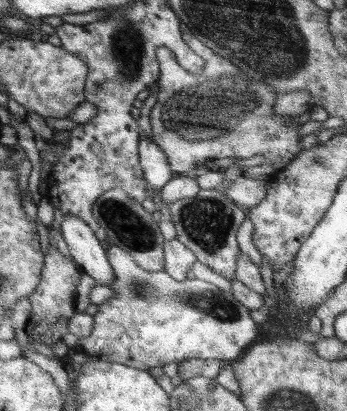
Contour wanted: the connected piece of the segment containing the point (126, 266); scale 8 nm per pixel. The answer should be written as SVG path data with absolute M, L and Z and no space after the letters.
M112 245L106 246L106 248L108 261L112 266L113 272L115 273L115 280L109 285L110 289L114 290L114 297L105 300L100 305L97 305L98 310L93 316L92 331L86 337L79 338L78 344L75 345L71 350L71 358L62 361L63 366L68 373L71 389L74 389L74 383L76 378L79 376L81 366L85 363L88 363L89 361L107 361L108 363L120 363L122 365L127 365L128 367L141 369L142 371L147 372L153 367L164 367L166 363L172 363L173 361L180 362L184 359L229 359L234 361L242 354L244 354L244 351L246 351L252 345L254 339L256 339L256 335L258 335L258 327L256 326L256 322L254 322L250 316L250 310L244 304L240 303L234 297L234 294L230 291L222 291L222 289L214 286L214 284L200 280L198 278L175 280L164 270L147 272L145 269L142 269L142 267L140 267L136 261L134 261L134 258L132 255L130 255L130 253L128 253L128 251L124 251L124 249L120 249L120 247Z

